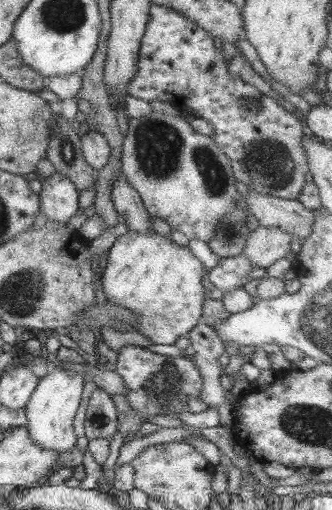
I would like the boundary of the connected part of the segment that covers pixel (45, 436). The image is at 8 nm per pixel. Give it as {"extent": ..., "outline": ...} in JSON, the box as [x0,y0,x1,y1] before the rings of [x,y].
{"extent":[24,364,84,453],"outline":[[[54,364],[48,367],[47,373],[38,379],[24,406],[27,418],[25,427],[33,443],[45,449],[55,450],[57,453],[68,452],[75,447],[76,435],[72,431],[72,418],[84,397],[84,383],[83,376],[74,371],[64,370]]]}

